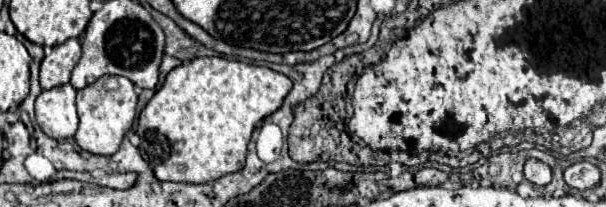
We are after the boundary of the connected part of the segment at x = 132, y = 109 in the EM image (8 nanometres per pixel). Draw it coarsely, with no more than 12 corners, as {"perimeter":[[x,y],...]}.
{"perimeter":[[135,84],[77,90],[75,142],[113,156],[137,114]]}

